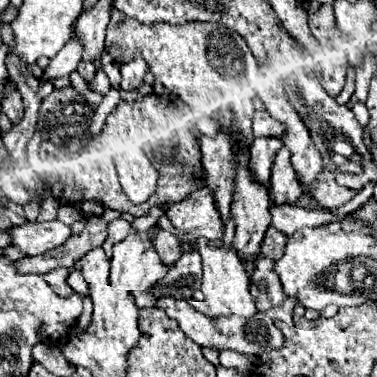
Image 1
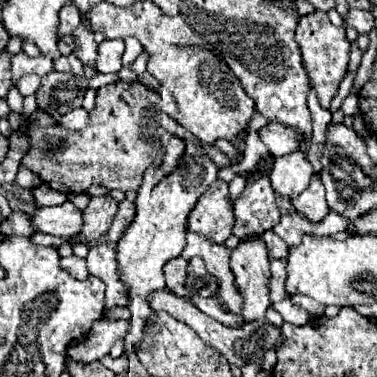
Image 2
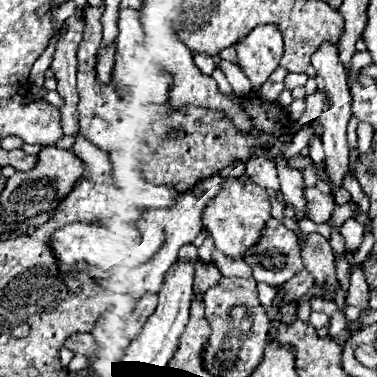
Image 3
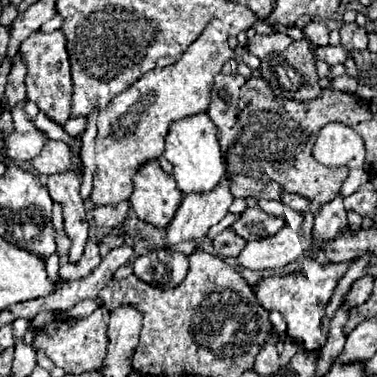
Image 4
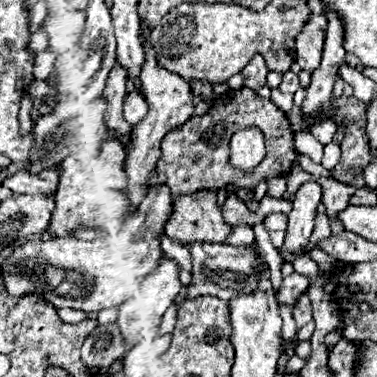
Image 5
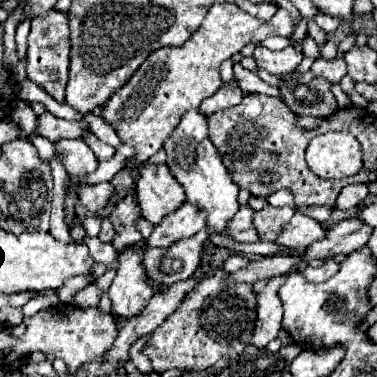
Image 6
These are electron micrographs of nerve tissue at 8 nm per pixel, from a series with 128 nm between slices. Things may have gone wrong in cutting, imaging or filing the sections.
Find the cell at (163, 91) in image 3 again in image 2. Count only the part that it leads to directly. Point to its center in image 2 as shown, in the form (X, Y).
(280, 140)

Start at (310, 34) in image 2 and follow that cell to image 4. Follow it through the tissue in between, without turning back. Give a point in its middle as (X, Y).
(49, 81)

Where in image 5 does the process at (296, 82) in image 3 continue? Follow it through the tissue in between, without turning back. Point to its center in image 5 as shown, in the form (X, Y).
(291, 83)

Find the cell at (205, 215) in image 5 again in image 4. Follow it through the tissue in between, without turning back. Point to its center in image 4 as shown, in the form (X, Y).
(156, 199)

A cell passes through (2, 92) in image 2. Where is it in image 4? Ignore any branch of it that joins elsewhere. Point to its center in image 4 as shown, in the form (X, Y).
(353, 38)

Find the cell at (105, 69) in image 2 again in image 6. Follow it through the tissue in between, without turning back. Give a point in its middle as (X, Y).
(276, 63)

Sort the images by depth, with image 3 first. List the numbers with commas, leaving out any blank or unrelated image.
3, 5, 1, 2, 6, 4

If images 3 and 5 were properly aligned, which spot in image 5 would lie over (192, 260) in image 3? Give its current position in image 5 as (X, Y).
(165, 288)

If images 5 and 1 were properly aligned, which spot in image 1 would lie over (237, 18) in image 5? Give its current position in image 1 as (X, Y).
(157, 25)

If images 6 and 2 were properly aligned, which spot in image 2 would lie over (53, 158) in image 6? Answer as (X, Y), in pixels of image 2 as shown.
(327, 168)

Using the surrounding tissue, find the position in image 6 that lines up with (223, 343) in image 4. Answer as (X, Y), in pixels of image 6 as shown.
(220, 332)

